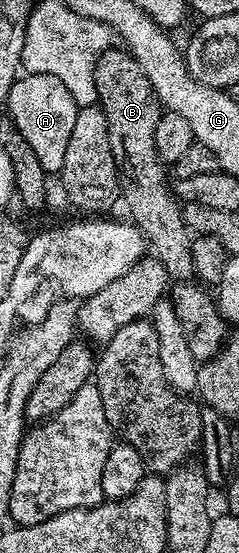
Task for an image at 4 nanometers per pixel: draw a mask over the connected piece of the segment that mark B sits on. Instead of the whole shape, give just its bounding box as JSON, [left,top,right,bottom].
[95,46,195,282]

